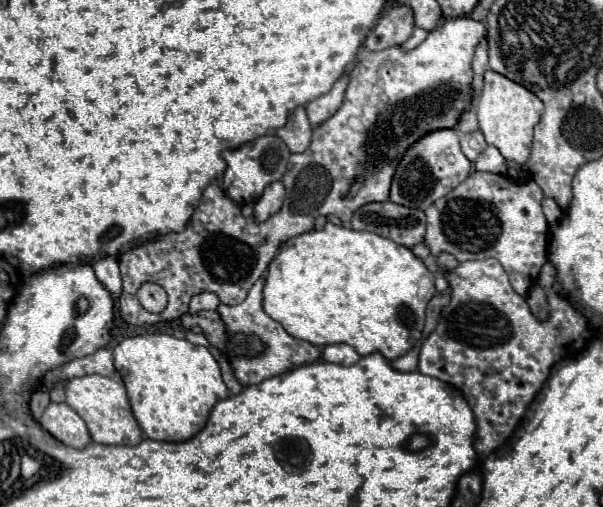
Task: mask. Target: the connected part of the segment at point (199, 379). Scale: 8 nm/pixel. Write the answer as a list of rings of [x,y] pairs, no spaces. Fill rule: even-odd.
[[[164,333],[128,337],[114,347],[114,365],[122,377],[132,413],[144,435],[156,441],[186,441],[196,435],[212,407],[228,397],[220,367],[206,347]]]

